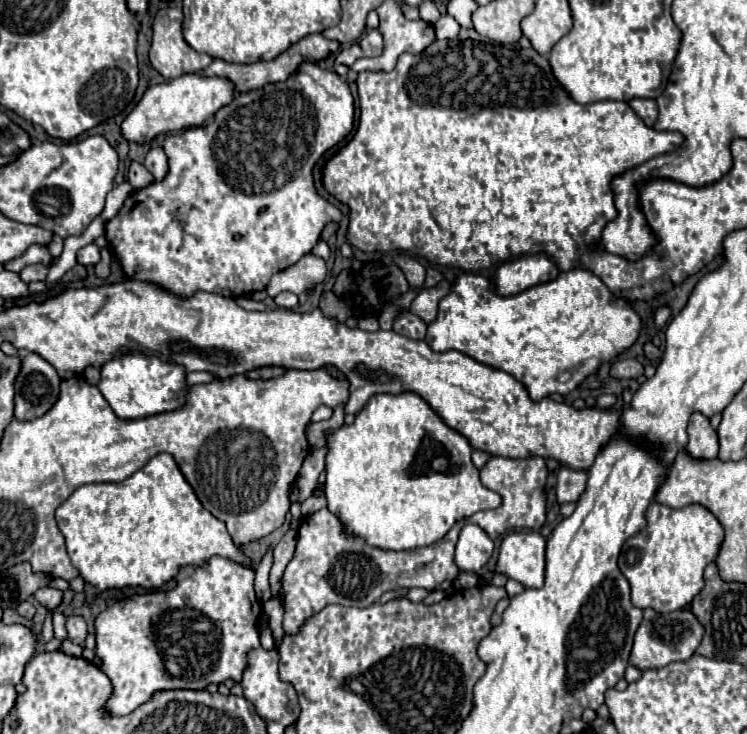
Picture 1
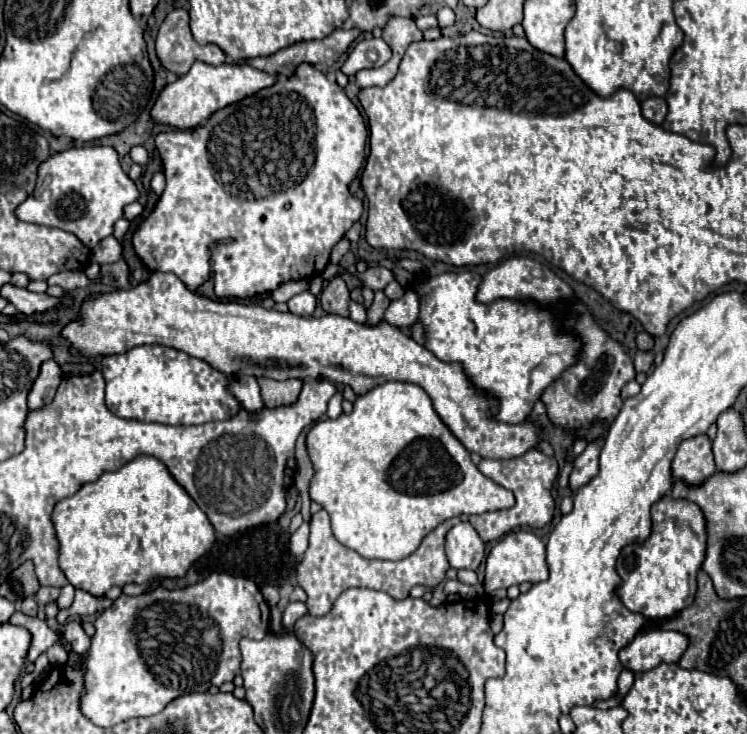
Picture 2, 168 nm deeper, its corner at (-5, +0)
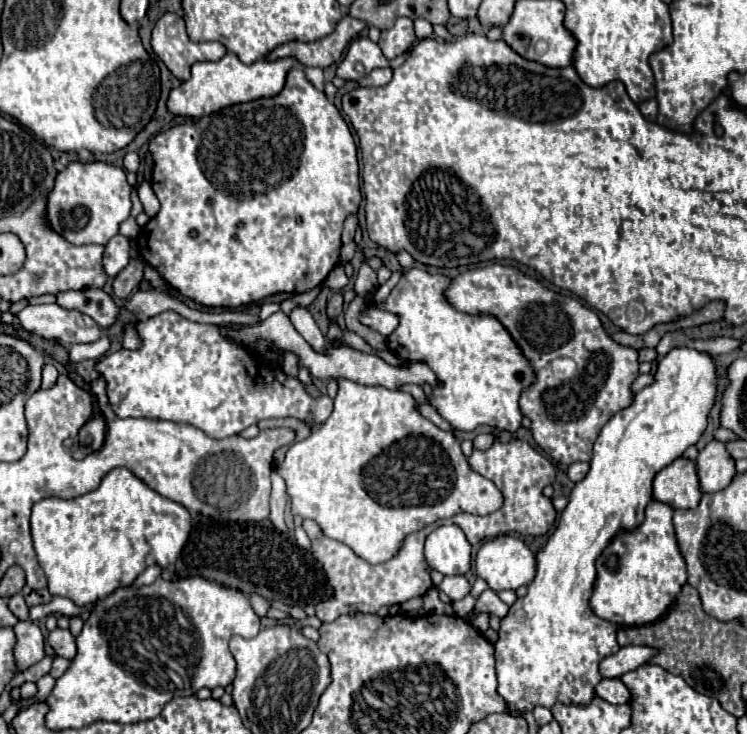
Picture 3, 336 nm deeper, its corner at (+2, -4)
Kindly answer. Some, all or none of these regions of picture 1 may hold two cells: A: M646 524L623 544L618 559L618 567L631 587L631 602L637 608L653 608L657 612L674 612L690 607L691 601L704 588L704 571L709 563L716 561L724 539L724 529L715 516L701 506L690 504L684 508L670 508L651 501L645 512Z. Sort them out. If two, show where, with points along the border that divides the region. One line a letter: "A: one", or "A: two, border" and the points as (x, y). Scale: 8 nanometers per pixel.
A: one

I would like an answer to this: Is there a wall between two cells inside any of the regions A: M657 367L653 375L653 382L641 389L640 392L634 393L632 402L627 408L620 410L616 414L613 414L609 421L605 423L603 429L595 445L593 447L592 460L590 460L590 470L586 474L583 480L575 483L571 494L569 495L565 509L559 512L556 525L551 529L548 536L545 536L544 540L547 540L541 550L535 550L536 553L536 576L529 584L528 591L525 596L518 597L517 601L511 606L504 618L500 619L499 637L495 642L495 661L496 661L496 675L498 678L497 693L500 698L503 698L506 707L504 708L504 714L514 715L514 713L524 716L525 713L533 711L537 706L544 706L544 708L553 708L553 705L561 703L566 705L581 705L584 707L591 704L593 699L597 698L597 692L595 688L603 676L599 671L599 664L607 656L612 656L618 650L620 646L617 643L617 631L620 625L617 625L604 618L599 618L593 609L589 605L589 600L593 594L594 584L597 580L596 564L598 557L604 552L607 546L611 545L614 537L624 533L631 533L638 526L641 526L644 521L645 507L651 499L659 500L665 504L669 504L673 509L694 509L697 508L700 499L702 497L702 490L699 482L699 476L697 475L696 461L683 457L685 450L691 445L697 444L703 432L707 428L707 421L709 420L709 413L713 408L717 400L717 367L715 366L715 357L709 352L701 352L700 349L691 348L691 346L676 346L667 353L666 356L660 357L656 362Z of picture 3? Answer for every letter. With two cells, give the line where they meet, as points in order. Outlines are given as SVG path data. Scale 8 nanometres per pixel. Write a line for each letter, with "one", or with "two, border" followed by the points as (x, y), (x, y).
A: two, border (681, 455), (665, 465), (654, 476), (652, 479), (652, 498)

